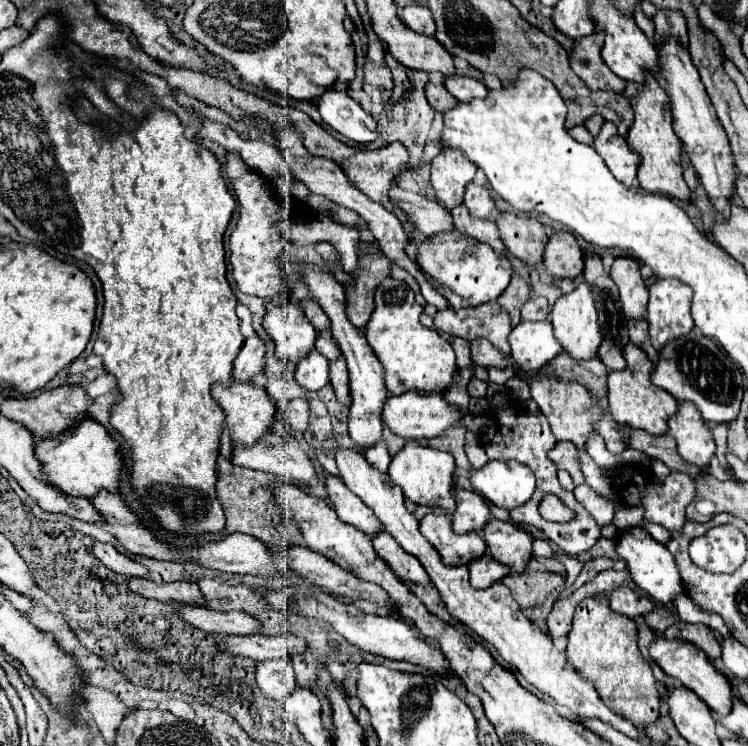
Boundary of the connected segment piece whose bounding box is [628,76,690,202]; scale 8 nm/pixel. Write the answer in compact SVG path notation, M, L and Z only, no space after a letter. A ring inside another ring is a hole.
M648 76L646 84L642 86L640 94L632 98L634 108L634 124L628 132L628 144L632 144L634 150L640 152L642 162L638 170L638 182L646 192L654 194L666 194L672 198L678 198L682 202L690 202L690 188L686 186L682 178L682 142L678 140L676 132L672 130L672 110L668 104L668 96L662 90L662 86Z

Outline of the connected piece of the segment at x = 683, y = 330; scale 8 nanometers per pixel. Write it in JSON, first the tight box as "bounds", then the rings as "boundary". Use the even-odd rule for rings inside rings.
{"bounds":[646,278,694,350],"boundary":[[[666,278],[656,280],[650,288],[650,300],[646,306],[646,320],[650,324],[650,338],[656,350],[664,344],[688,334],[694,328],[690,314],[692,288],[680,280]]]}

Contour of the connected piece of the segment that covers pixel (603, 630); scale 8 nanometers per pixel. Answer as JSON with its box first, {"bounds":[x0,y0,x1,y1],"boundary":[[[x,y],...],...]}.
{"bounds":[566,594,660,728],"boundary":[[[604,594],[584,598],[576,606],[574,624],[568,634],[566,654],[570,664],[588,680],[596,684],[600,698],[624,718],[632,720],[638,728],[656,722],[660,692],[650,664],[640,656],[636,644],[636,622],[610,610],[608,598]]]}

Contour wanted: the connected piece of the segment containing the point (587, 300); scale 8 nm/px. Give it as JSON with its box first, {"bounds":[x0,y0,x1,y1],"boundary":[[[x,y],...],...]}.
{"bounds":[550,282,602,360],"boundary":[[[580,282],[580,286],[574,292],[564,294],[556,300],[556,304],[550,312],[550,322],[554,326],[554,334],[556,334],[558,342],[572,358],[590,360],[592,356],[598,354],[598,346],[602,342],[602,332],[600,332],[600,324],[598,324],[598,312],[596,312],[596,304],[594,304],[594,296],[592,296],[592,286],[588,282]]]}

